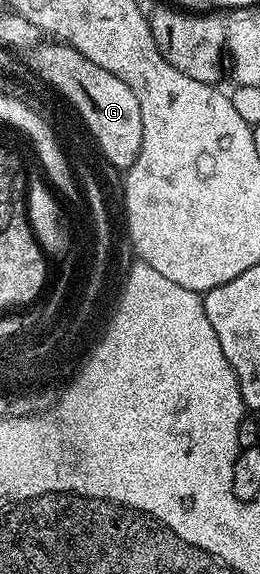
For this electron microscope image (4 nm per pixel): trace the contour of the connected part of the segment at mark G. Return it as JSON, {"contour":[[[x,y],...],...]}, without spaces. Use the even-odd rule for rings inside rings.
{"contour":[[[41,42],[31,55],[30,63],[31,66],[32,63],[36,66],[35,74],[45,84],[52,83],[54,90],[61,91],[72,102],[73,109],[88,126],[93,141],[100,146],[105,161],[112,167],[132,167],[142,145],[142,113],[138,109],[138,97],[134,97],[132,90],[118,81],[114,73],[106,73],[106,69],[82,57],[82,53],[78,53],[67,43]]]}

